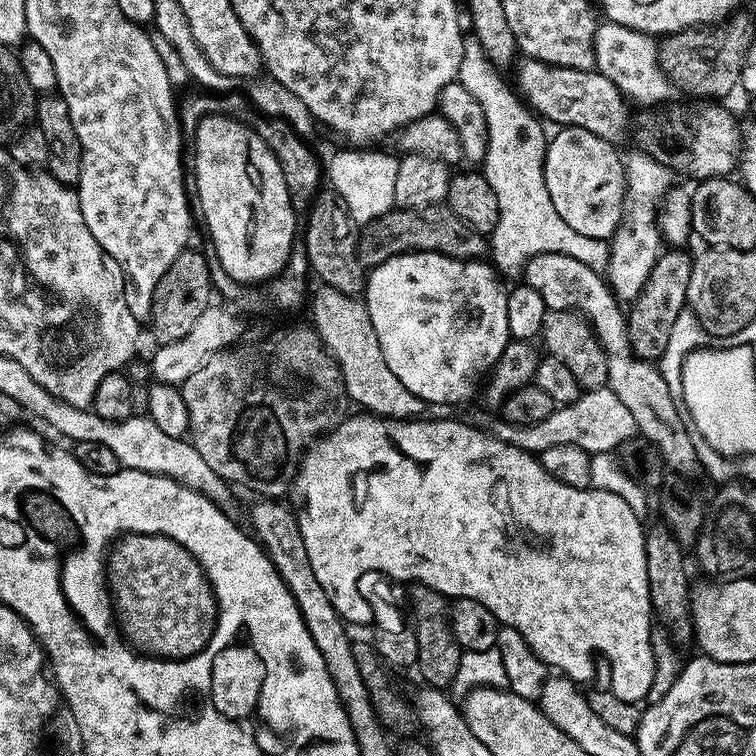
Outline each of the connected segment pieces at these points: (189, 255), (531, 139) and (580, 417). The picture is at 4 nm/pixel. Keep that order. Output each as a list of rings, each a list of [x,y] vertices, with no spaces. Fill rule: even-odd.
[[[185,248],[174,258],[170,270],[158,282],[158,290],[154,292],[150,325],[152,332],[157,336],[160,344],[178,342],[180,338],[186,338],[194,322],[202,318],[204,311],[213,303],[212,300],[212,272],[208,269],[207,255],[204,252],[195,252]]]
[[[474,38],[465,39],[458,82],[466,86],[466,90],[470,90],[470,94],[474,94],[474,98],[480,103],[486,120],[489,149],[520,148],[516,152],[516,164],[504,164],[502,157],[493,155],[492,164],[485,163],[482,168],[490,189],[494,190],[494,195],[498,198],[498,222],[490,235],[491,263],[497,273],[507,277],[506,275],[512,276],[515,272],[517,275],[531,256],[549,252],[578,258],[578,262],[586,262],[586,266],[597,270],[607,269],[608,244],[570,230],[570,226],[566,226],[566,222],[558,220],[558,214],[554,214],[554,202],[550,202],[550,190],[546,190],[543,155],[536,154],[532,164],[528,164],[528,152],[524,149],[540,150],[545,147],[545,125],[500,76],[501,73],[486,58],[480,43]]]
[[[607,386],[585,391],[572,404],[559,405],[548,418],[542,418],[542,422],[534,422],[534,426],[518,426],[493,418],[486,424],[486,428],[491,435],[500,439],[501,444],[513,444],[522,451],[533,454],[546,450],[546,446],[563,444],[573,444],[589,454],[615,453],[622,442],[637,435],[634,414],[626,410],[626,406],[618,399],[618,394],[614,394]]]

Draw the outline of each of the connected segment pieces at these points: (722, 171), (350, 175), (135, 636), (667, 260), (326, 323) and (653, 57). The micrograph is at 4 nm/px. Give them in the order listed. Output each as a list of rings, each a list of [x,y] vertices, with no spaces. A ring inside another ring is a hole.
[[[708,102],[705,108],[692,108],[689,112],[676,112],[672,116],[672,132],[680,139],[680,149],[673,154],[670,164],[677,173],[685,172],[688,176],[693,176],[693,181],[710,180],[713,178],[724,178],[729,175],[728,172],[737,167],[740,159],[740,146],[742,143],[742,128],[736,120],[724,108],[719,108],[719,103]]]
[[[348,150],[336,152],[326,160],[326,180],[331,191],[337,192],[346,206],[353,225],[363,226],[382,214],[392,211],[394,205],[394,182],[398,179],[399,159],[388,152],[372,150]]]
[[[146,532],[124,534],[116,549],[106,559],[106,583],[112,593],[119,629],[133,649],[162,660],[185,660],[196,656],[207,644],[216,629],[216,591],[212,589],[202,566],[181,548],[178,542],[149,536]]]
[[[680,246],[661,251],[658,262],[654,262],[652,279],[644,283],[642,290],[627,309],[630,346],[639,360],[658,362],[662,359],[670,342],[670,334],[674,330],[674,322],[678,322],[680,315],[686,311],[693,257],[687,256],[684,251]]]
[[[320,284],[317,289],[310,296],[310,323],[333,360],[340,365],[349,401],[353,405],[361,404],[364,407],[361,409],[373,416],[386,416],[394,420],[423,417],[426,411],[424,400],[410,394],[410,390],[398,382],[398,374],[390,370],[386,358],[382,358],[380,339],[378,334],[374,334],[374,322],[370,322],[365,301],[342,294],[342,290],[334,290],[329,284]]]
[[[604,22],[597,27],[593,40],[595,71],[601,72],[629,101],[640,104],[660,104],[671,92],[674,85],[660,69],[660,50],[657,37],[644,32],[630,30],[621,24]]]

